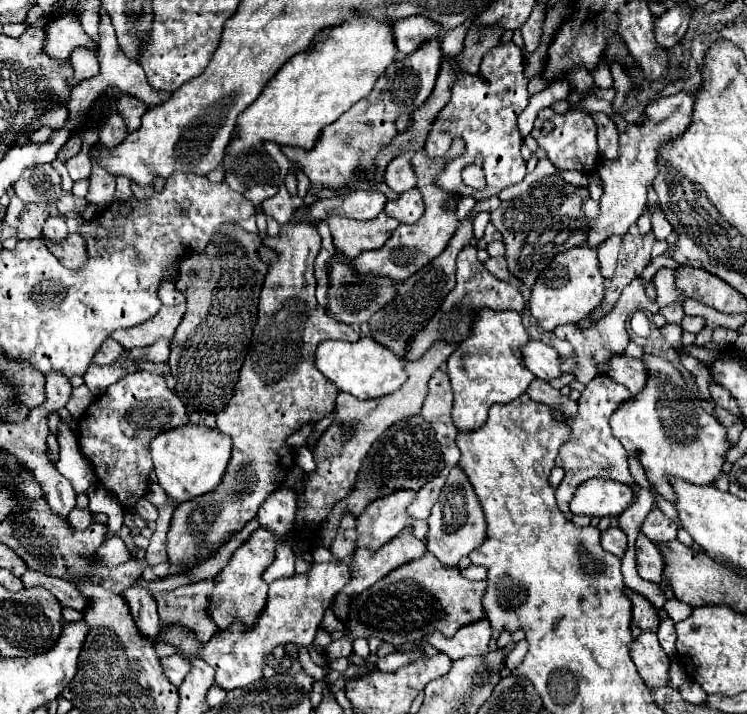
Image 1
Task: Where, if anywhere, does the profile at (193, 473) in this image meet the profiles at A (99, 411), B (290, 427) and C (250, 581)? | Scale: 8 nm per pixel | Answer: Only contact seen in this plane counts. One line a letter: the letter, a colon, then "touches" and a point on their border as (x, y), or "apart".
A: touches (157, 436)
B: touches (224, 471)
C: apart

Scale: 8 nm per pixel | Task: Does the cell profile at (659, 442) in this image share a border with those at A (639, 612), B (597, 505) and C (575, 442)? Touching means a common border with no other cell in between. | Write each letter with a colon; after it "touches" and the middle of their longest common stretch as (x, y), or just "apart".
A: apart
B: apart
C: touches (612, 431)

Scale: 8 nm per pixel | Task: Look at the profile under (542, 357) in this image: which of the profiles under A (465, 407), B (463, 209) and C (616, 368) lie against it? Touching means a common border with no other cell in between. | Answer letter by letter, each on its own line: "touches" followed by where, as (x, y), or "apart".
A: touches (523, 360)
B: apart
C: apart

